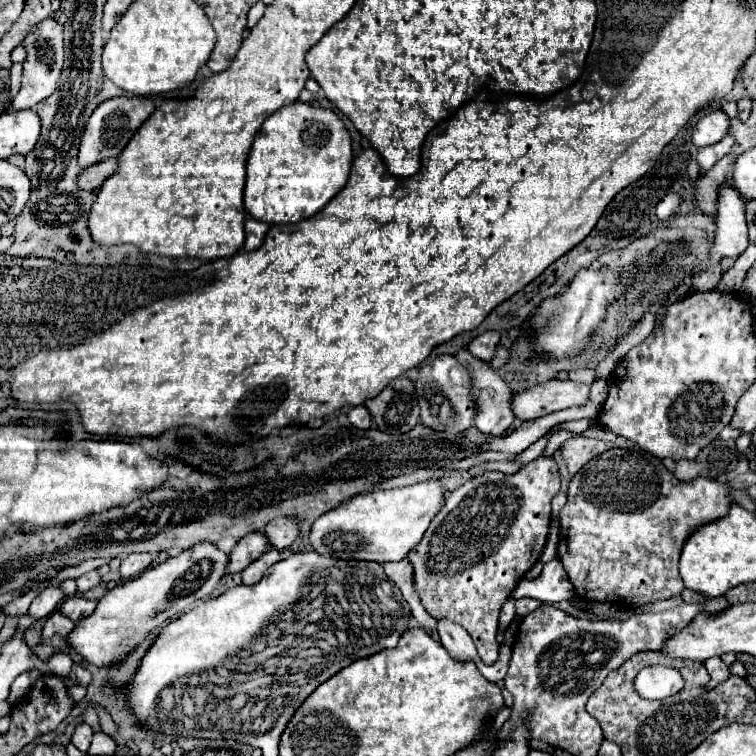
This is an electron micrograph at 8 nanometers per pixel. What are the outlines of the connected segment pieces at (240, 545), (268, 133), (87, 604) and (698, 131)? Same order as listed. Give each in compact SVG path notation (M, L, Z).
M251 532L243 536L237 542L237 546L231 550L229 572L243 572L253 560L265 554L267 548L269 548L269 540L263 536L263 532Z
M299 100L279 108L263 122L249 150L245 210L265 224L297 224L315 216L347 184L351 156L351 136L333 110Z
M71 596L71 598L67 598L67 600L61 602L59 612L61 612L65 618L69 618L73 624L77 624L77 622L83 620L85 616L89 616L89 614L95 610L95 606L97 606L97 602L91 602L91 600L79 598L79 596L77 596L77 598Z
M715 110L697 122L691 138L697 148L703 148L719 142L727 132L729 132L729 116L723 110Z

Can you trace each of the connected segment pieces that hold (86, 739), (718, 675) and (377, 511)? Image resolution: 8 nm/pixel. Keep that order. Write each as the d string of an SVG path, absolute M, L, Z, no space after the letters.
M79 722L77 728L75 728L75 732L73 732L71 742L73 742L81 752L87 752L89 746L91 746L91 738L93 738L93 730L91 730L91 726L85 724L85 722Z
M709 658L705 662L705 668L707 668L709 676L711 676L711 684L713 686L719 684L719 682L723 682L729 676L729 668L727 668L727 664L721 658Z
M437 480L391 490L361 492L315 520L309 532L311 550L321 556L343 560L373 560L379 564L397 562L421 540L431 518L443 504L443 490Z

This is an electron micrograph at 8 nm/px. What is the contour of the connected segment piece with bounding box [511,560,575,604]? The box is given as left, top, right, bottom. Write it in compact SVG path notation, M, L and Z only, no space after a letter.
M553 560L543 566L543 572L533 580L521 580L517 588L513 590L511 598L535 598L543 604L557 604L561 600L575 598L575 588L569 582L563 564L559 560Z

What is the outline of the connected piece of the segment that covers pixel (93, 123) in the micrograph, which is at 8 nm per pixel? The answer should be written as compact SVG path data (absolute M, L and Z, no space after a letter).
M117 96L113 100L105 100L105 104L97 106L97 112L89 118L85 126L85 134L79 146L79 166L87 168L95 162L101 162L105 158L117 158L133 132L149 118L149 114L155 110L155 100L153 98L127 98L127 96Z

